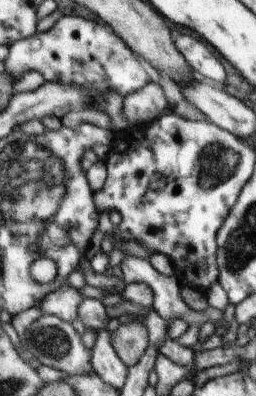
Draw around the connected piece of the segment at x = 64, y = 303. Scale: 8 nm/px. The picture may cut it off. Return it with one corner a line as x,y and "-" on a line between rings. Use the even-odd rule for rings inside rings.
63,284
52,293
47,294
38,307
42,314
55,315
61,320
71,322
77,318
76,312
83,299
79,289

